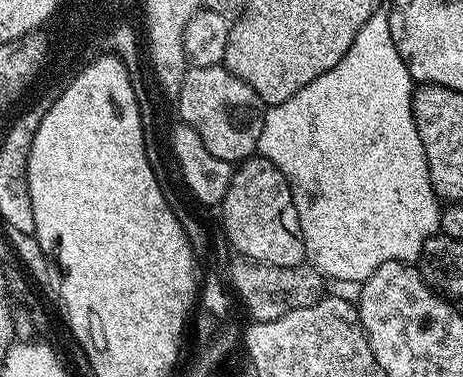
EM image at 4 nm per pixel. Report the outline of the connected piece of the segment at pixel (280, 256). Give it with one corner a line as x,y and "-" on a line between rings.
252,155
232,172
221,212
223,229
236,254
277,267
304,264
307,248
297,207
291,202
291,185
269,159

